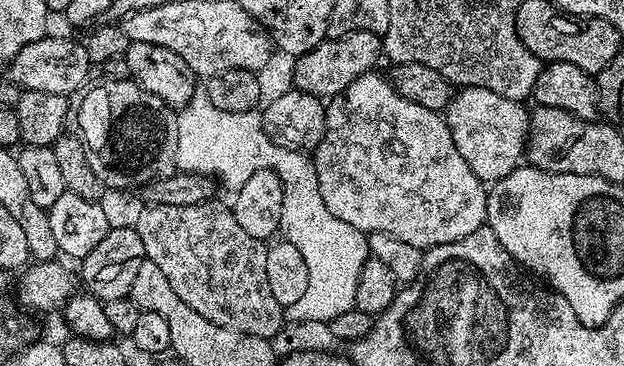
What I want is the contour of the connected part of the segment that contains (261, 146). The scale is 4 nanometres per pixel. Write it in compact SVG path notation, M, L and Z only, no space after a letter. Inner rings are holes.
M197 92L187 104L179 107L176 119L178 120L177 171L186 174L205 174L206 177L219 183L223 189L225 186L229 192L240 190L242 184L246 184L246 180L250 180L250 176L254 176L254 172L258 172L259 170L275 170L277 176L280 178L280 183L284 186L284 195L282 196L282 220L280 221L279 233L282 235L283 241L294 244L294 248L298 248L298 252L302 252L302 260L306 260L306 272L310 272L310 284L306 284L306 292L303 294L302 300L298 300L298 304L290 304L286 308L287 317L291 321L293 318L296 322L321 322L321 324L327 324L334 320L334 316L342 316L342 312L350 312L356 305L358 280L362 276L362 268L368 263L370 257L368 253L368 240L364 231L346 224L346 220L338 220L338 216L334 216L334 212L330 212L330 208L326 208L326 200L322 200L322 188L318 188L318 172L316 171L315 161L307 153L298 150L287 150L278 144L274 144L274 140L270 140L270 136L264 130L263 121L244 122L248 120L230 120L229 115L224 114L223 110L216 108L204 92Z

